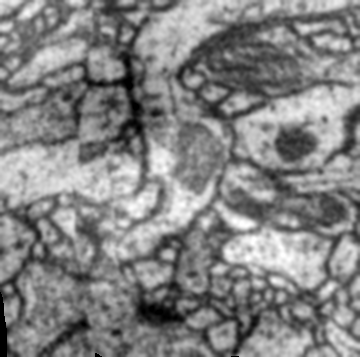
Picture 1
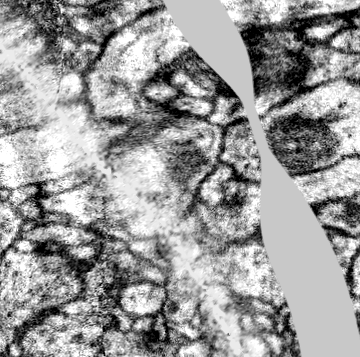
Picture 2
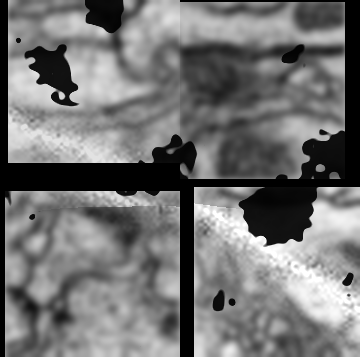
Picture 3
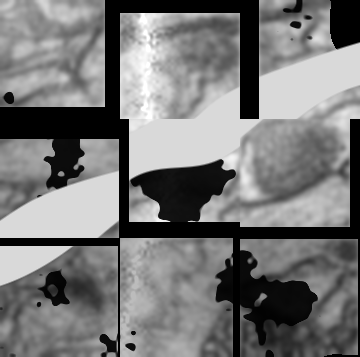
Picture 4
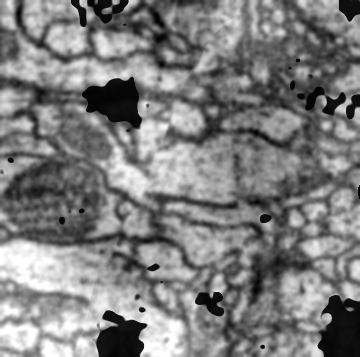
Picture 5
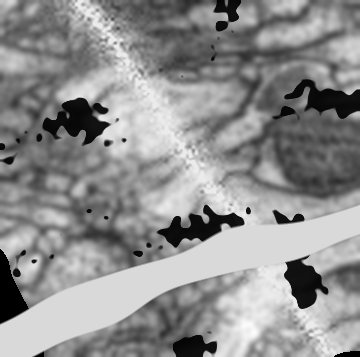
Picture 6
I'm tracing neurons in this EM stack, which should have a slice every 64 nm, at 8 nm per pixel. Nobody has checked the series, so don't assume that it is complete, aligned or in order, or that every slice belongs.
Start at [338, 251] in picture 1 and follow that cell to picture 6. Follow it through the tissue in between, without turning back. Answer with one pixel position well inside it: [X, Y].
[343, 339]

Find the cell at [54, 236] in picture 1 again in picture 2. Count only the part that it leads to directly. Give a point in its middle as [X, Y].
[30, 210]

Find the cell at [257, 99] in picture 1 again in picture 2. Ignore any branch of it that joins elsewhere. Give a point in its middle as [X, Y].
[229, 110]

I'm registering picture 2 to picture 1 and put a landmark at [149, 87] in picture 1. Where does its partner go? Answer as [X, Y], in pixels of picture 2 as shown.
[110, 107]

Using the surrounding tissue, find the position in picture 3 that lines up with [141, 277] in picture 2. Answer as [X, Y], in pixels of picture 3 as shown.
[171, 265]

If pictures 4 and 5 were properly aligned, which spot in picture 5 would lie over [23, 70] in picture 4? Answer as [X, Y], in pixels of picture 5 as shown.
[266, 104]

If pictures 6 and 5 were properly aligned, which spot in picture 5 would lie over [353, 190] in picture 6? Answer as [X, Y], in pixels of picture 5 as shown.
[30, 243]

